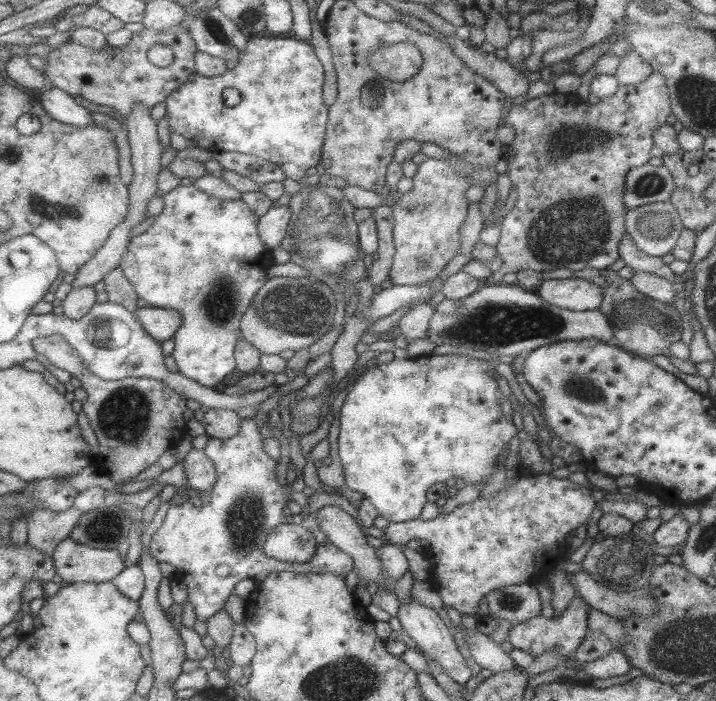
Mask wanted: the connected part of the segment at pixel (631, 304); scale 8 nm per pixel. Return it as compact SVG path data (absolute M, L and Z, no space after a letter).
M588 266L574 271L573 276L589 280L601 288L603 295L599 309L609 318L614 331L614 343L621 349L632 351L638 357L664 355L671 344L682 339L682 314L672 303L663 303L642 294L630 279L620 277L609 267L598 270Z

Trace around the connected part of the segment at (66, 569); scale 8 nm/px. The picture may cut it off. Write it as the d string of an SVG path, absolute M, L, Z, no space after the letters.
M74 537L63 540L54 554L58 569L58 578L69 583L107 583L120 576L128 567L126 559L122 558L118 549L96 548L82 544Z

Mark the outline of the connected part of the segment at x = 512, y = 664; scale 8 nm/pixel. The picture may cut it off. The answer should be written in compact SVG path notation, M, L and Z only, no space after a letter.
M472 632L466 638L467 646L471 656L482 667L492 671L493 674L500 674L507 670L514 670L518 666L516 661L500 646L490 639L489 635L481 632Z

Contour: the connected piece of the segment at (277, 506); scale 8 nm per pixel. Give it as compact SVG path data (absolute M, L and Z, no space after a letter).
M244 419L243 431L228 440L213 437L208 443L205 452L214 460L219 472L219 482L211 492L211 502L201 507L194 506L182 494L176 493L170 500L166 519L162 527L155 533L152 539L151 552L161 562L168 562L173 565L176 570L184 574L184 580L188 583L190 589L190 600L195 607L199 620L207 622L218 612L227 609L230 598L236 590L236 586L255 576L260 576L262 572L269 573L270 577L280 575L299 574L308 575L309 573L333 572L338 576L348 576L352 570L356 569L355 558L342 550L324 529L320 526L317 513L310 515L312 518L312 532L318 536L318 550L314 553L314 558L308 562L286 562L271 557L266 551L266 543L268 542L270 533L278 528L281 524L290 521L290 517L286 516L286 494L284 488L280 484L278 478L278 460L274 460L266 450L264 450L264 438L260 436L256 420Z

